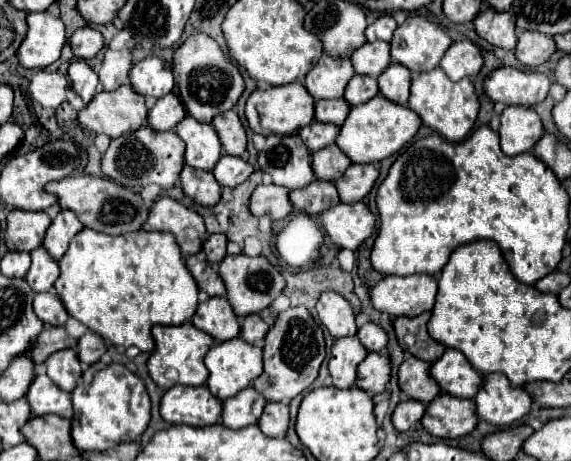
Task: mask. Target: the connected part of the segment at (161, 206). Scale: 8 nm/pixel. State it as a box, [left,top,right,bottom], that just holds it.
[145,198,205,256]

